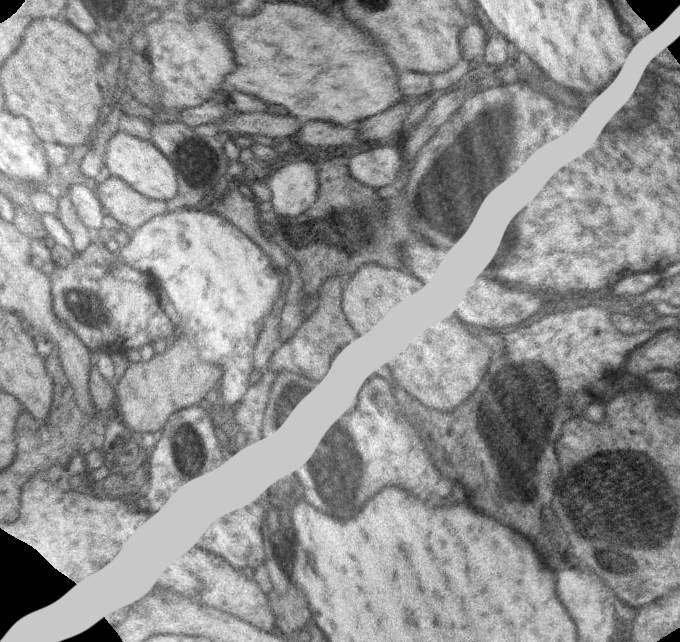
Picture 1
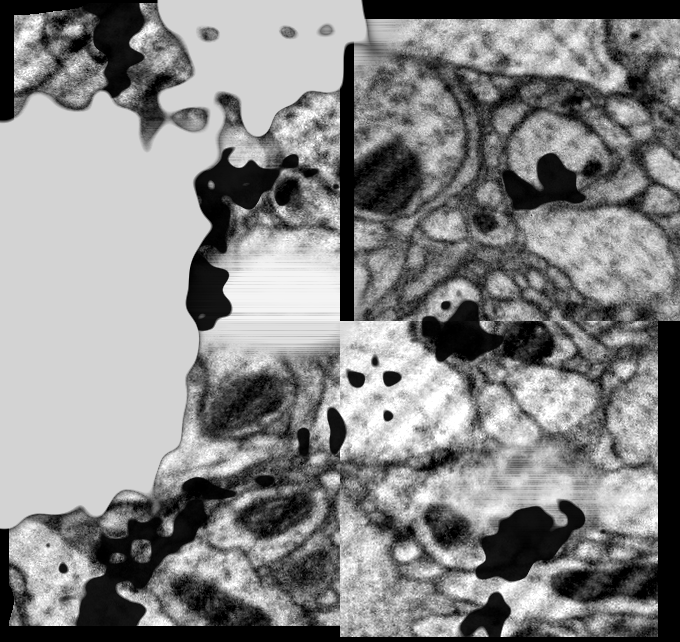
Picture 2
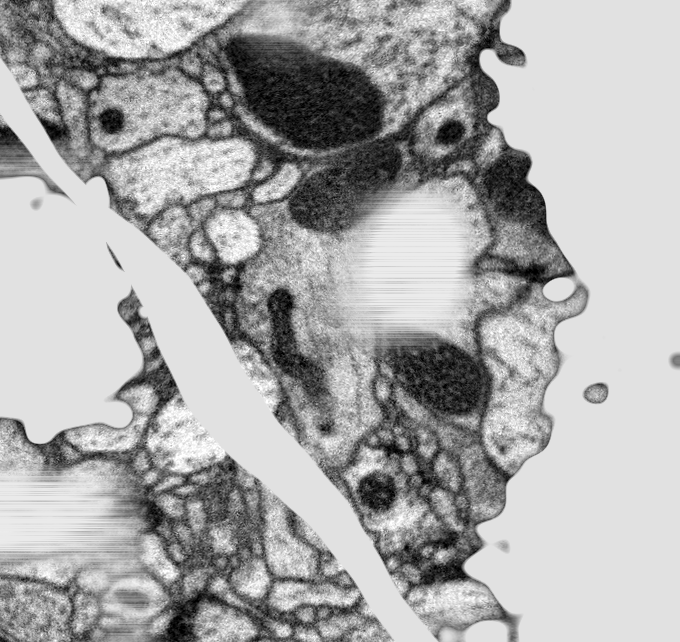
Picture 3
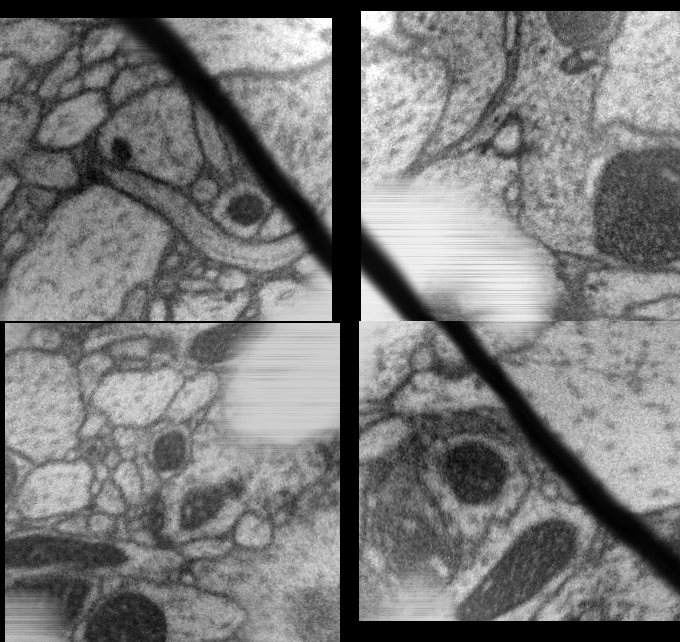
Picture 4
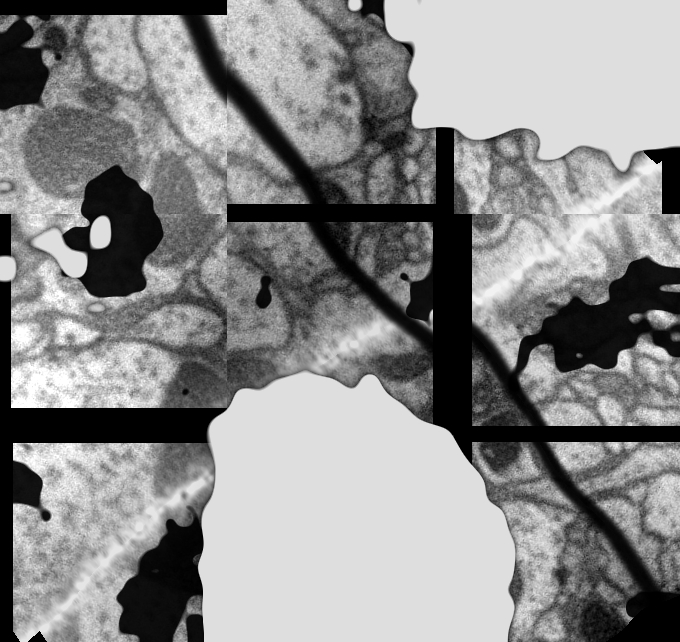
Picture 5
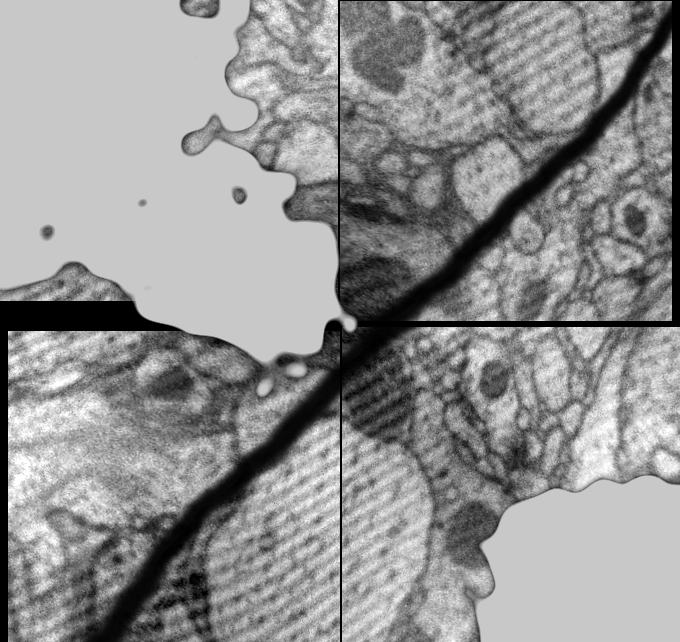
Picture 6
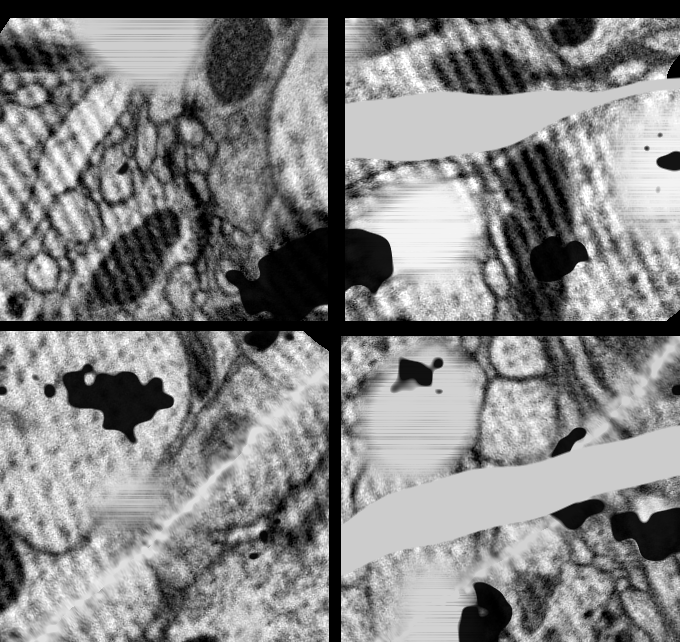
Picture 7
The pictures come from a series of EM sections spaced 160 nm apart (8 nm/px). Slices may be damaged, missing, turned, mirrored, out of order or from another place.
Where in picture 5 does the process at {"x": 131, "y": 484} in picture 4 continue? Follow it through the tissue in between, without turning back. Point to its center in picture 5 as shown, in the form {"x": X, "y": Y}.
{"x": 614, "y": 415}

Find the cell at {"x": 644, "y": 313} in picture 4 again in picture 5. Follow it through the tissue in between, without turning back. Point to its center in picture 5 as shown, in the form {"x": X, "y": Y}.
{"x": 115, "y": 60}

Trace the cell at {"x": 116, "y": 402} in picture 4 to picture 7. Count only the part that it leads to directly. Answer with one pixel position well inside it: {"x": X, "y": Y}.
{"x": 517, "y": 422}

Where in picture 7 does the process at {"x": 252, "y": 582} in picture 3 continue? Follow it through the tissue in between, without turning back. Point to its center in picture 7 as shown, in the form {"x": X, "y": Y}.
{"x": 69, "y": 216}

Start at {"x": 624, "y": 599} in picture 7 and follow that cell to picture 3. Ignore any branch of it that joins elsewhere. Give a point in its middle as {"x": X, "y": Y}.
{"x": 72, "y": 103}

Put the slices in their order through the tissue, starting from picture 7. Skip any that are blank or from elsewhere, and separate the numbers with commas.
7, 6, 3, 5, 1, 2, 4

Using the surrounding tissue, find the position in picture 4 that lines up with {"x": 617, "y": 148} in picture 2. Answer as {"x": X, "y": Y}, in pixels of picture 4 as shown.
{"x": 96, "y": 114}

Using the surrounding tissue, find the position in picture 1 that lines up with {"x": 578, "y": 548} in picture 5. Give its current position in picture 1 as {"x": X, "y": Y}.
{"x": 120, "y": 77}

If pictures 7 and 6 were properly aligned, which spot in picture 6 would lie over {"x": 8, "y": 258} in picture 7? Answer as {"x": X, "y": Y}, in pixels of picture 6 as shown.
{"x": 663, "y": 263}

